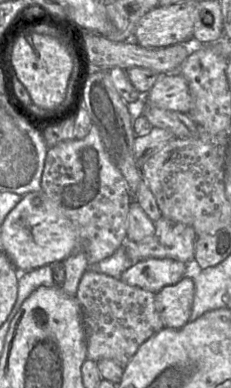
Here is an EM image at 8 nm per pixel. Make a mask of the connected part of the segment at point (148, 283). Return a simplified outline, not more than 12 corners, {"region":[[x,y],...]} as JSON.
{"region":[[148,258],[120,280],[156,294],[191,272],[180,261]]}

